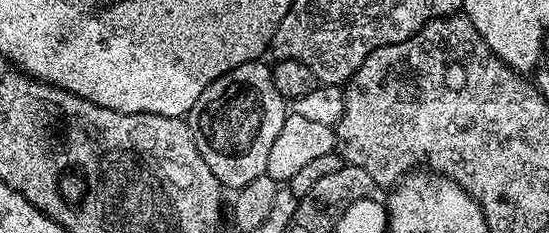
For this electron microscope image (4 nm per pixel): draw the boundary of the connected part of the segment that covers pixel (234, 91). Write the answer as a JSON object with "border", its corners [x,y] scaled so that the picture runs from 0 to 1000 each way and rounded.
{"border":[[[483,262],[444,270],[415,305],[406,330],[393,339],[355,433],[344,472],[341,524],[348,554],[348,588],[355,588],[355,622],[377,712],[403,785],[404,807],[430,811],[443,794],[457,794],[464,760],[483,747],[486,670],[494,657],[494,618],[508,588],[508,554],[515,554],[515,519],[523,489],[523,429],[501,382],[495,283]]]}

